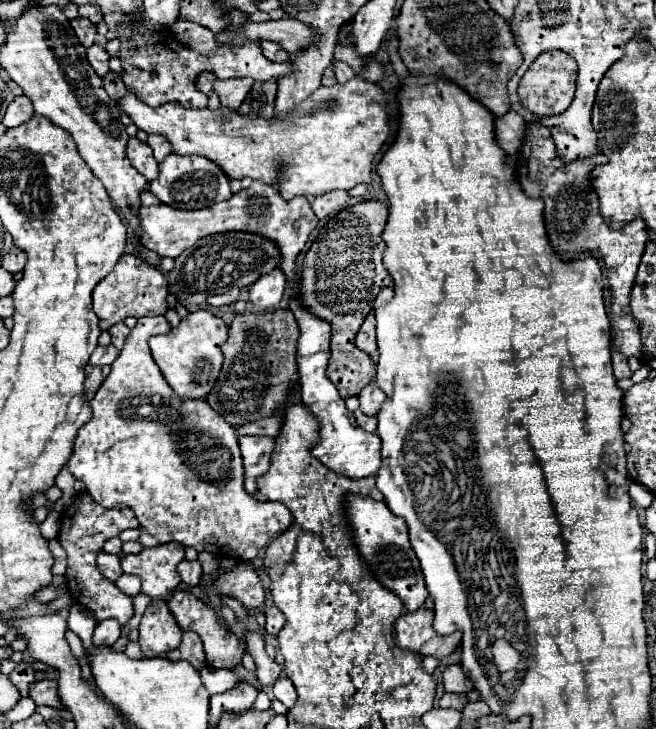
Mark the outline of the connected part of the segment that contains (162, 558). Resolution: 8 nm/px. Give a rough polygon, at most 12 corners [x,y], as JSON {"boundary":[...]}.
{"boundary":[[176,542],[122,558],[142,594],[170,600],[184,560]]}

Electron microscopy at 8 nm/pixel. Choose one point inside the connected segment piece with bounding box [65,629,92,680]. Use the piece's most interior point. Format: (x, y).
(75, 643)

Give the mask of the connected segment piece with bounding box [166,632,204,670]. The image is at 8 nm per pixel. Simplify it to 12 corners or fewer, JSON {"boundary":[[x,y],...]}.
{"boundary":[[184,632],[182,644],[166,652],[170,660],[186,660],[200,670],[204,646],[200,636]]}

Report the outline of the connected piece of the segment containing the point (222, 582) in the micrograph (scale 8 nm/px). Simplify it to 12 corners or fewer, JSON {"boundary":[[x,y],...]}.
{"boundary":[[238,564],[214,590],[246,608],[264,604],[262,582],[250,564]]}

